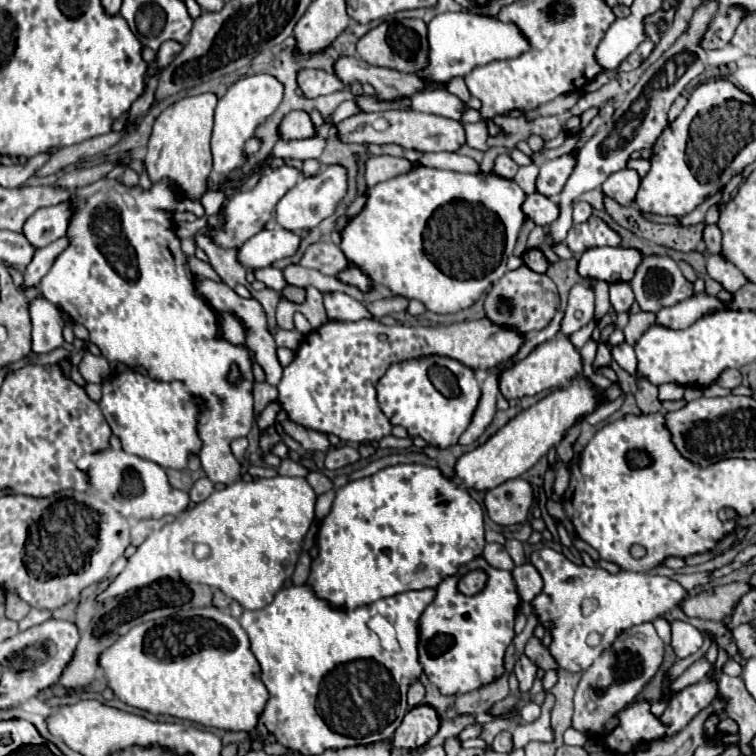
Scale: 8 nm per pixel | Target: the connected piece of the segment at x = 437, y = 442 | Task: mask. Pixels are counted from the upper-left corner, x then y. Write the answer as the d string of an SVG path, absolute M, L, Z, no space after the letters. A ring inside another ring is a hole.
M423 357L421 361L403 361L401 365L391 365L385 377L381 377L377 383L377 401L391 425L401 425L407 429L411 439L421 437L429 445L441 449L457 443L459 435L469 427L479 399L481 387L473 375L473 369L449 357ZM433 365L447 367L455 381L447 381L449 385L439 385L439 389L431 379Z

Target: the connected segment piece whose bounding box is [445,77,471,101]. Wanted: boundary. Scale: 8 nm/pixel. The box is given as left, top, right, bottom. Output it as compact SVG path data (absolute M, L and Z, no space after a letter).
M457 77L457 81L449 81L449 85L445 87L449 93L453 93L453 95L457 95L459 99L463 99L463 101L469 101L469 97L471 97L471 93L467 91L467 85L465 85L465 81L461 79L461 77Z

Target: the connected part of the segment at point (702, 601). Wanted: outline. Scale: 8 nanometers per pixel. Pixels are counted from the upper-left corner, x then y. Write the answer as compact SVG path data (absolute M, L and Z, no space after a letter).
M729 583L719 585L707 591L701 591L699 595L687 597L681 603L681 609L687 617L699 617L699 619L711 619L711 621L723 621L731 615L735 603L743 593L749 591L747 583Z

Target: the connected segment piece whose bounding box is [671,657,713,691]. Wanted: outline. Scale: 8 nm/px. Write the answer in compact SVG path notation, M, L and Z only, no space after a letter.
M701 657L699 661L695 661L681 677L677 677L675 681L673 681L673 691L681 691L681 689L685 689L687 685L693 685L693 683L699 683L701 679L705 679L705 675L709 673L713 669L713 665L705 659L705 657Z

